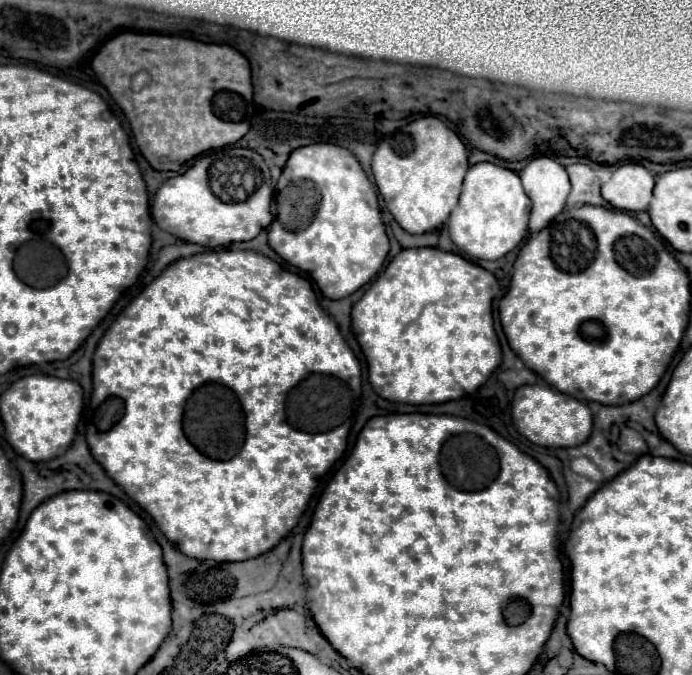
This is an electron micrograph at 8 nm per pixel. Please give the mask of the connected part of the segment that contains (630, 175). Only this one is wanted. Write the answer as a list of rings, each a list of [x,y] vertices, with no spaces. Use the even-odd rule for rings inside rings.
[[[624,163],[600,185],[602,197],[622,211],[646,211],[652,199],[654,177],[636,163]]]

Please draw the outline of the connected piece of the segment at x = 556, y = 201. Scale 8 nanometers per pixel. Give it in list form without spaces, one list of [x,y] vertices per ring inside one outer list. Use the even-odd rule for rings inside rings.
[[[550,157],[532,159],[520,173],[526,195],[532,201],[530,233],[544,229],[566,205],[570,181],[566,169]]]

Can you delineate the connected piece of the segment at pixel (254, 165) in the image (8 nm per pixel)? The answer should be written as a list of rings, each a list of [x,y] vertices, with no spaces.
[[[224,147],[200,157],[184,175],[172,177],[166,183],[162,183],[154,195],[152,217],[160,229],[168,231],[170,235],[182,241],[190,241],[190,243],[198,243],[206,247],[230,245],[234,241],[254,239],[262,229],[266,229],[272,223],[270,205],[275,194],[276,189],[270,183],[268,165],[258,153],[250,149]]]

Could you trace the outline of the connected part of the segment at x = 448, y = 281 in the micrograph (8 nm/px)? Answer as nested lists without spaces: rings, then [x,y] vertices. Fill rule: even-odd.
[[[436,247],[402,249],[352,307],[352,331],[366,355],[372,389],[388,401],[412,405],[444,403],[474,393],[502,361],[492,325],[492,301],[498,293],[498,279],[460,255]]]

